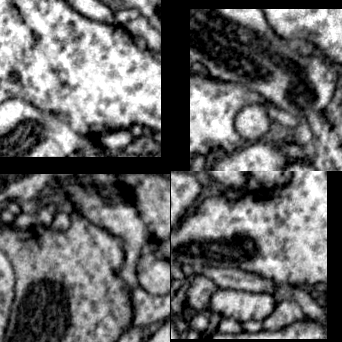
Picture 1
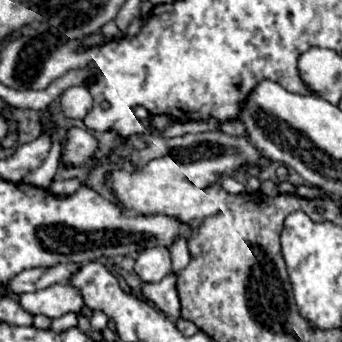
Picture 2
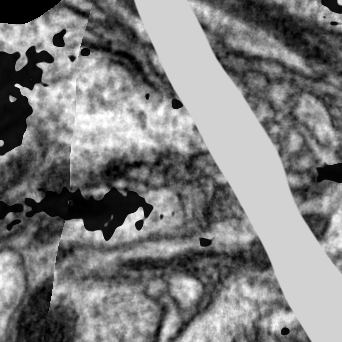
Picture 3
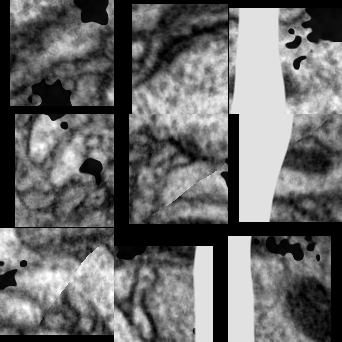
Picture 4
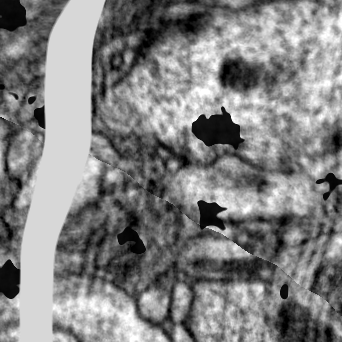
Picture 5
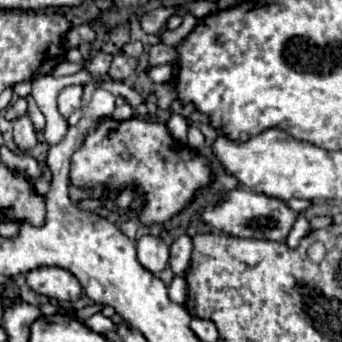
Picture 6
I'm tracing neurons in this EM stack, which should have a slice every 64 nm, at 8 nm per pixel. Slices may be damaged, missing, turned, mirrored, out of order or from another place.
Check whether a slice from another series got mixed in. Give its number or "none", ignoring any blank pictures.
none

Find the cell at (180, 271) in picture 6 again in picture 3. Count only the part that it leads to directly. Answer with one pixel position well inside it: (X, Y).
(156, 287)

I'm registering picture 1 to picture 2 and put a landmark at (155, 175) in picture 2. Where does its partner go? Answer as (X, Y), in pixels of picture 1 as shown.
(155, 191)

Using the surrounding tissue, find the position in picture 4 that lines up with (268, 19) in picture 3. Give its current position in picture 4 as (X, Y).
(57, 21)

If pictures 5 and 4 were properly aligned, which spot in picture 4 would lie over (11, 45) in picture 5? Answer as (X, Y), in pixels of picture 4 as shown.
(59, 41)

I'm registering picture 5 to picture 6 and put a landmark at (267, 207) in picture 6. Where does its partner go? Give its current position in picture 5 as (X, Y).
(234, 233)

